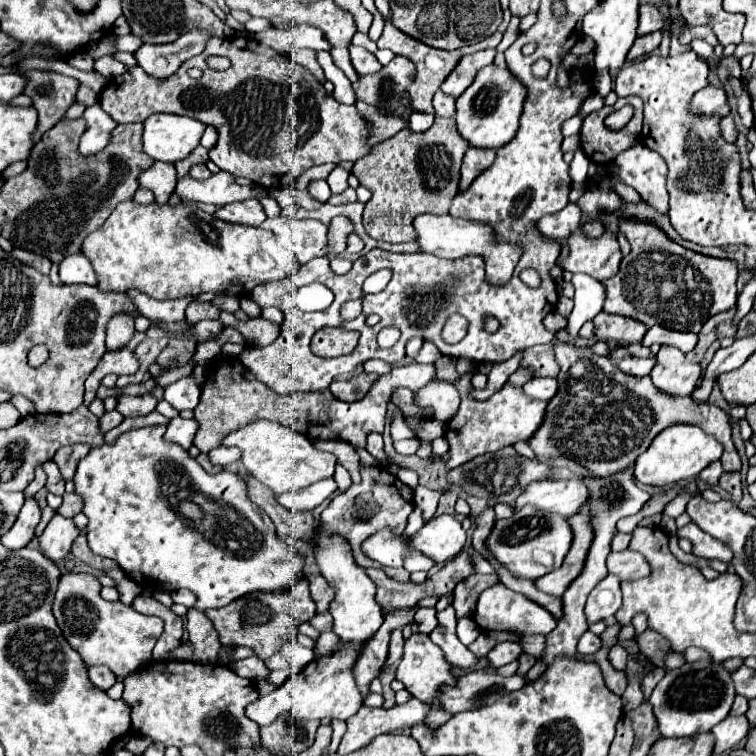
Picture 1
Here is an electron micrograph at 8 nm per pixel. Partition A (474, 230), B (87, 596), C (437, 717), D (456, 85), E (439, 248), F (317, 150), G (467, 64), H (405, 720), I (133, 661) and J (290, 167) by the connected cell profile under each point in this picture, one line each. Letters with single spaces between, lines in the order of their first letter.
A E
B I
C
D G
F J
H

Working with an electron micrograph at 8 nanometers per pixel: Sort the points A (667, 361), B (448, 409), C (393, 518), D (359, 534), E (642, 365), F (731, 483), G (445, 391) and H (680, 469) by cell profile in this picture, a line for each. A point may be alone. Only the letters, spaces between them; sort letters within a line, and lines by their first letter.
A
B G
C D
E
F
H

